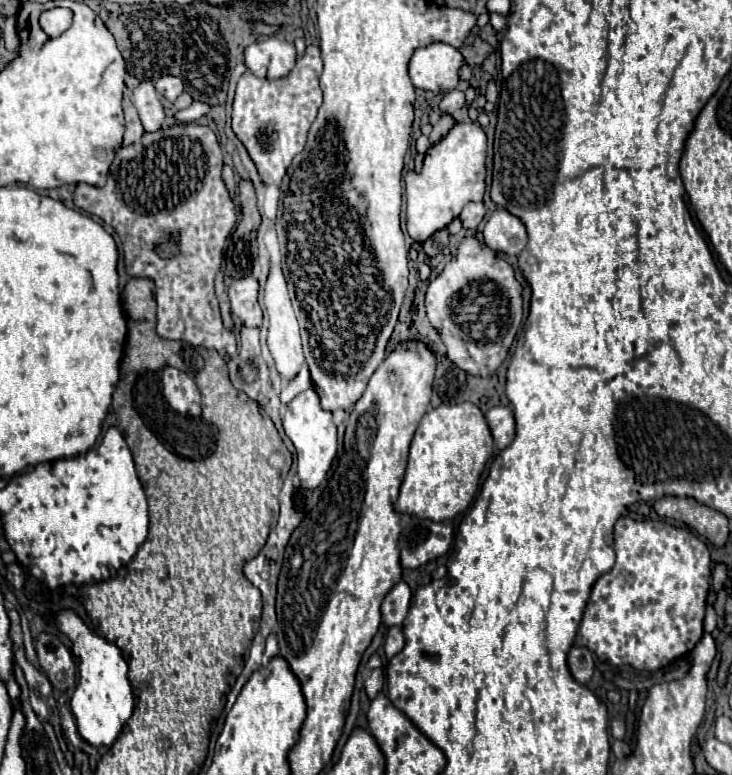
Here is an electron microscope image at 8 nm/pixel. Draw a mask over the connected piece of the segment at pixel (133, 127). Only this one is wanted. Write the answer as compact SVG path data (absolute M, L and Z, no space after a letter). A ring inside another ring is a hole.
M126 105L124 107L124 117L126 117L126 135L124 135L124 145L130 145L134 141L138 141L144 133L144 127L138 119L138 113L134 109L134 105Z

